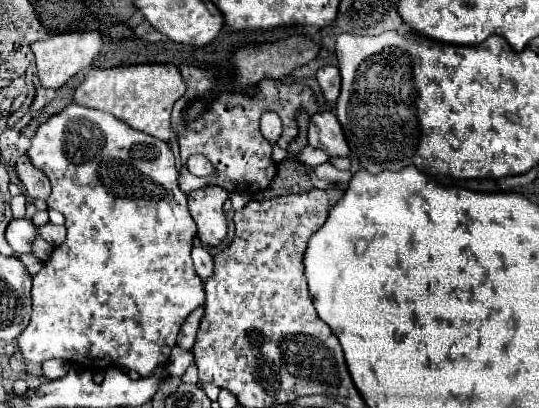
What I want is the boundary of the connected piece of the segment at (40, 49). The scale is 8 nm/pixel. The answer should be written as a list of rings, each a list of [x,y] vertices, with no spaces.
[[[82,30],[82,32],[68,32],[68,34],[56,34],[56,36],[50,36],[46,40],[40,40],[40,42],[34,42],[32,44],[32,54],[34,54],[34,60],[36,60],[36,74],[40,78],[40,84],[44,88],[52,88],[52,90],[58,90],[68,78],[72,78],[76,72],[80,72],[82,68],[90,66],[92,60],[96,58],[96,54],[100,52],[100,46],[102,46],[102,40],[100,40],[100,34],[94,32],[94,30]]]

